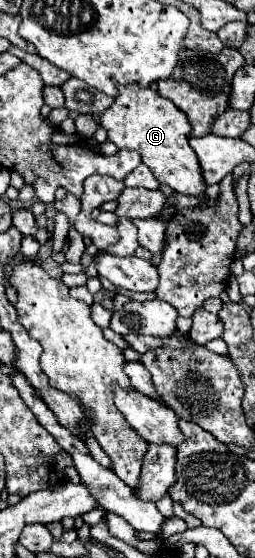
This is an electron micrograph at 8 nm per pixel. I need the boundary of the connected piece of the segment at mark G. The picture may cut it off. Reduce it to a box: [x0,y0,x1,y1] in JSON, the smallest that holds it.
[100,85,208,197]

